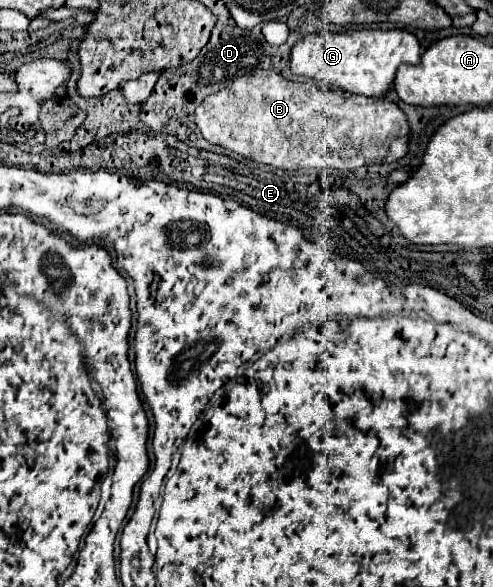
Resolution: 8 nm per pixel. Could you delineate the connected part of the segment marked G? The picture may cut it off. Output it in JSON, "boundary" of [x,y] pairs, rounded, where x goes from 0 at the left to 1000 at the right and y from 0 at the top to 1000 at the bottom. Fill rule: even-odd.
{"boundary":[[[720,51],[680,58],[623,58],[590,82],[586,116],[594,126],[663,140],[712,160],[773,167],[797,133],[809,109],[850,109],[854,102],[850,68],[822,51]]]}

